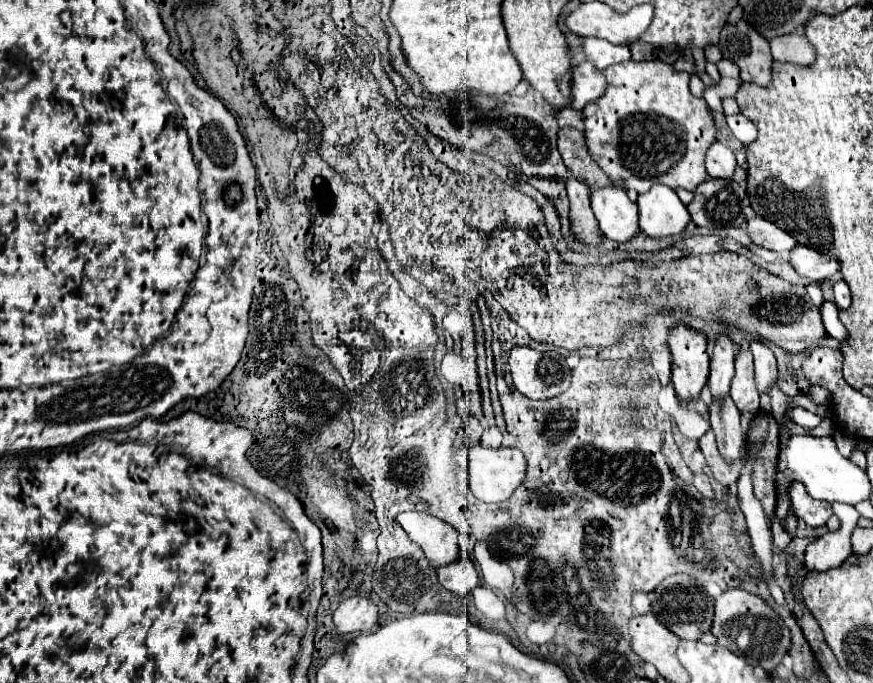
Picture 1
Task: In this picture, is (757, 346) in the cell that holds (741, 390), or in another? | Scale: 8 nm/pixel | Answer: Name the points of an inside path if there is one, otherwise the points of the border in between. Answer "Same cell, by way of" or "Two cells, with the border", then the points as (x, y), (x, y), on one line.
Two cells, with the border (747, 344), (751, 349), (753, 355), (756, 385), (758, 391), (761, 394)

